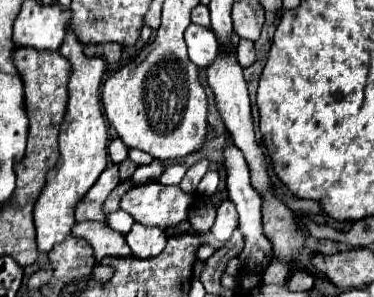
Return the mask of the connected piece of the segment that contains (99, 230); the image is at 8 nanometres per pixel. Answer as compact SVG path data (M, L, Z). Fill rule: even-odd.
M76 222L76 226L72 228L72 236L90 242L96 258L100 260L106 256L130 256L132 254L128 250L128 244L124 242L124 236L112 230L104 222Z

